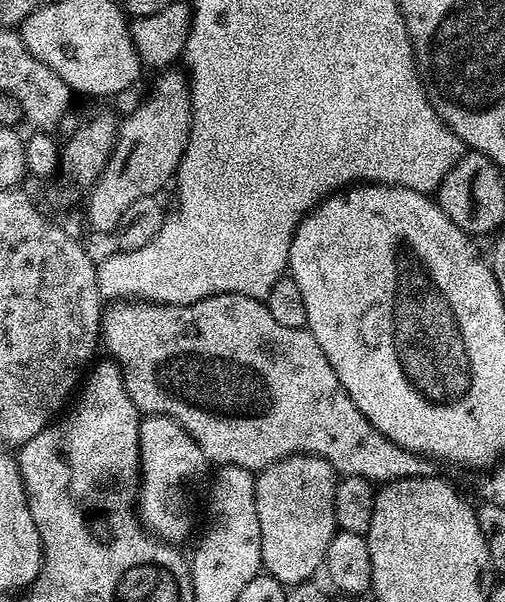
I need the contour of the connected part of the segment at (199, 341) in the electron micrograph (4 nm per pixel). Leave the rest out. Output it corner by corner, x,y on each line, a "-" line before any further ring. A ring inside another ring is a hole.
211,295
205,299
199,299
193,303
149,303
147,301
116,301
112,307
102,315
102,343
108,346
111,358
120,366
120,372
124,378
126,393
130,401
134,401
137,411
144,415
169,415
174,421
178,421
194,437
198,449
202,449
205,460
209,464
216,463
220,467
240,466
251,473
259,473
263,467
271,463
277,463
279,459
285,459
288,455
317,455
327,461
333,471
341,476
353,475
354,477
366,477
373,485
392,483
395,479
431,479
437,474
437,464
427,459
425,455
419,455
413,451
402,449
394,445
350,401
346,389
342,389
342,381
330,369
330,361
326,361
326,353
318,345
318,341
311,331
300,328
287,328
278,325
270,313
267,302
259,299
251,299
248,295

